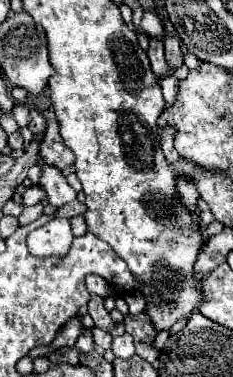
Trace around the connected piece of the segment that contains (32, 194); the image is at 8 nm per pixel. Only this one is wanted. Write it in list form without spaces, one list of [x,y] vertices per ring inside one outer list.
[[[32,185],[24,191],[24,203],[26,205],[36,205],[44,199],[44,189],[40,185]]]

